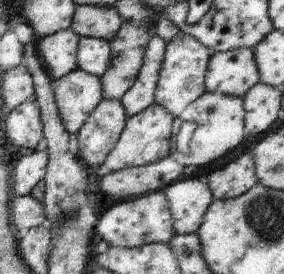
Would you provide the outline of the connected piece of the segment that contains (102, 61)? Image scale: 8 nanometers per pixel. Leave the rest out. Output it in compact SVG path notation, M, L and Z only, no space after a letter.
M80 37L76 58L78 68L101 78L108 70L110 61L110 41L96 37Z

